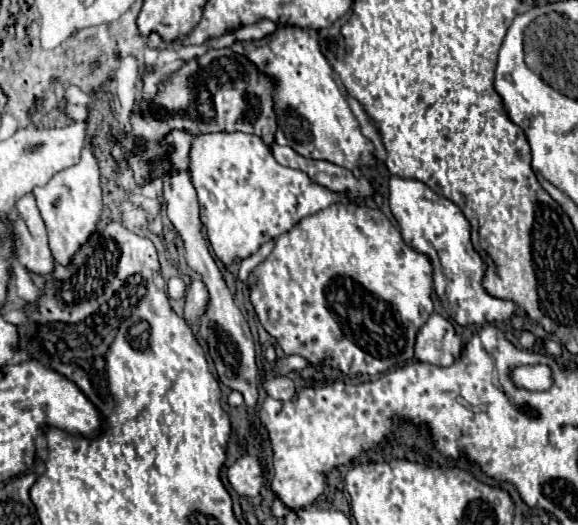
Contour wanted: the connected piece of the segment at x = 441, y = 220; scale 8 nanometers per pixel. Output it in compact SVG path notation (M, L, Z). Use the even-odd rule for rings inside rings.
M392 176L389 181L389 206L398 222L404 242L432 260L434 290L442 308L460 326L502 322L516 310L514 302L492 298L482 288L484 264L470 242L470 224L460 208L448 198L432 192L424 182Z

